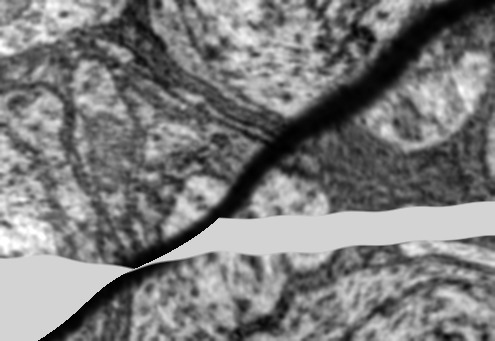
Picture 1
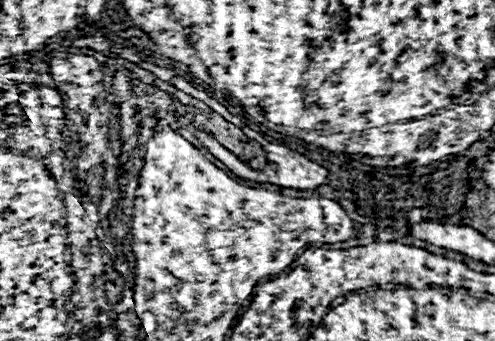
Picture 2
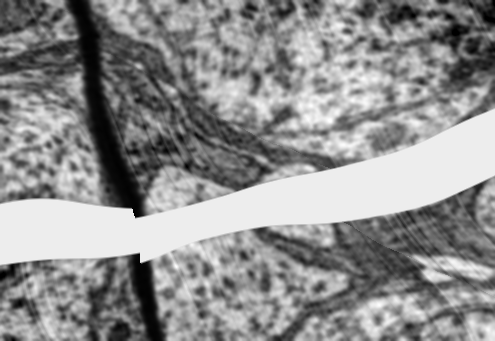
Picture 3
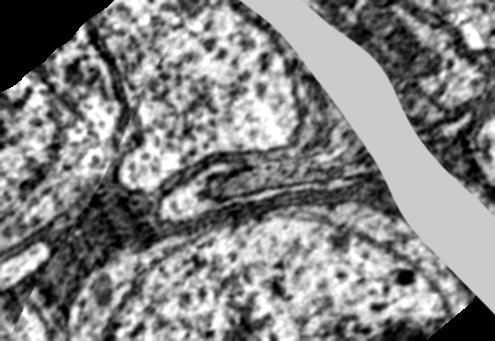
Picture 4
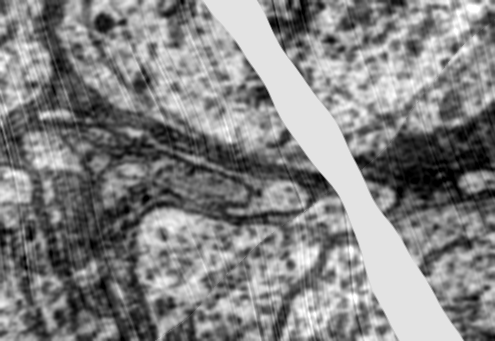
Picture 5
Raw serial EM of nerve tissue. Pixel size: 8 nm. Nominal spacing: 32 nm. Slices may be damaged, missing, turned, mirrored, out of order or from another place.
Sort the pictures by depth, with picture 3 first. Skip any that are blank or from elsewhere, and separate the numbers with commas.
3, 1, 5, 4, 2

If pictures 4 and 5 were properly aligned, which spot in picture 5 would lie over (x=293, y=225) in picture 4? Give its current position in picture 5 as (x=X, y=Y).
(x=182, y=113)

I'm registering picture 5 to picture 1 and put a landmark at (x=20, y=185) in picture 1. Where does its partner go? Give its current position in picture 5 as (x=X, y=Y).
(x=0, y=284)

